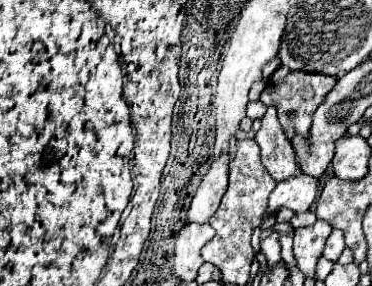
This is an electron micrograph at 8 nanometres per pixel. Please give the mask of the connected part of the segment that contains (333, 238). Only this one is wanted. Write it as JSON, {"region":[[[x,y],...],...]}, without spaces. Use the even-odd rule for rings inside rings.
{"region":[[[333,229],[333,233],[331,233],[329,239],[327,239],[327,245],[325,245],[323,257],[329,259],[329,261],[333,261],[333,263],[337,263],[339,255],[343,253],[343,249],[345,249],[345,243],[343,243],[343,235],[341,235],[341,231]]]}

